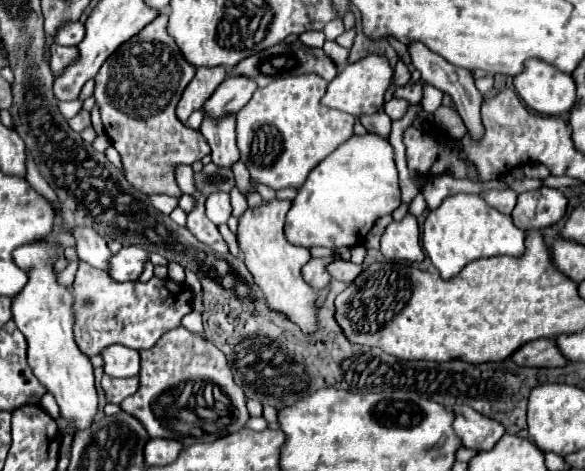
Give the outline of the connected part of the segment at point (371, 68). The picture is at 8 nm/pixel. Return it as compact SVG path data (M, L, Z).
M368 55L356 63L350 63L350 65L342 67L342 71L338 73L338 77L334 77L334 81L328 83L328 91L322 97L322 105L330 107L330 109L344 111L354 117L372 115L384 103L384 93L390 85L392 73L394 71L388 65L388 59L384 55Z

